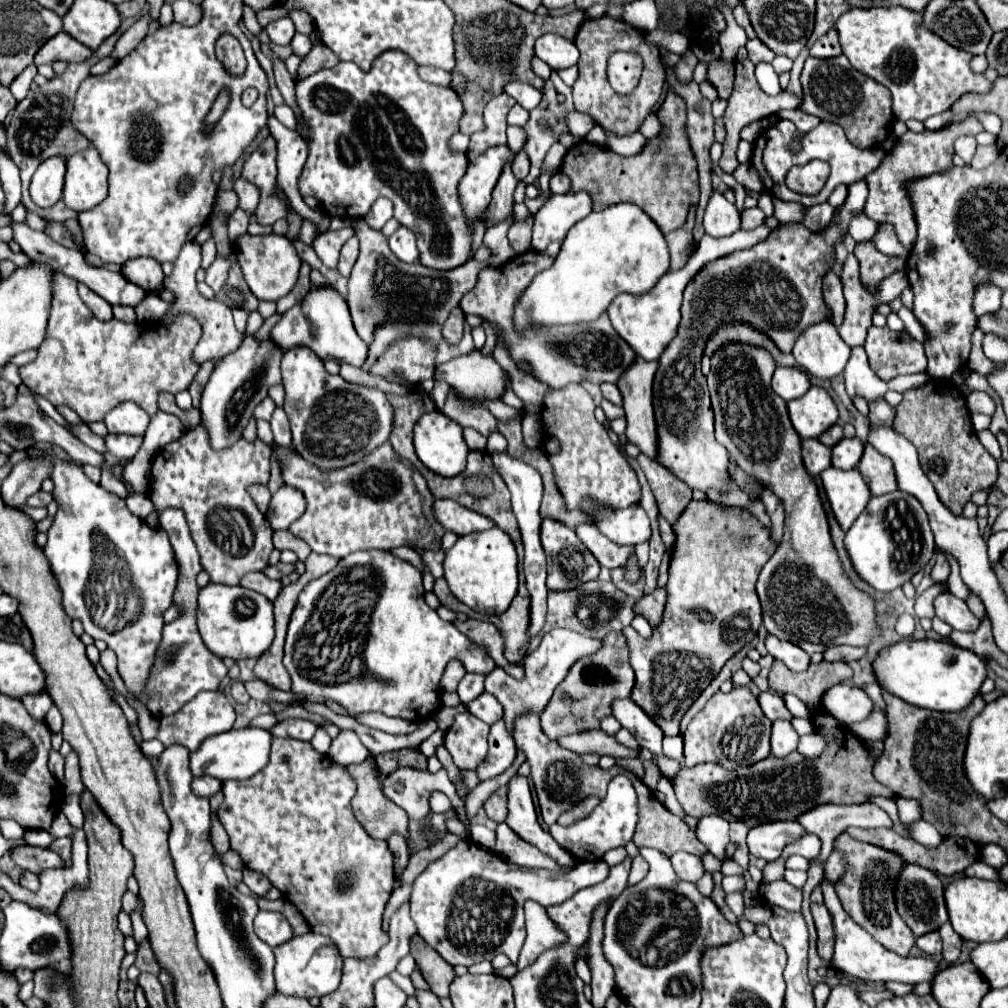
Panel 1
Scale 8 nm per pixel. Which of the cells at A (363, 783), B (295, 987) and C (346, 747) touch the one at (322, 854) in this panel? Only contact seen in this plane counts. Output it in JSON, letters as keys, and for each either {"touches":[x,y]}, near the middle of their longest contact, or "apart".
{"A":{"touches":[353,812]},"B":{"touches":[331,939]},"C":{"touches":[335,762]}}

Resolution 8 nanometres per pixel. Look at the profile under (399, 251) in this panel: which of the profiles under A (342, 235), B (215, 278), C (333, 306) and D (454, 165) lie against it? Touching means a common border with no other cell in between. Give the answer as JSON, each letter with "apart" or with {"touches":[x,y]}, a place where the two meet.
{"A":"apart","B":"apart","C":"apart","D":{"touches":[415,239]}}

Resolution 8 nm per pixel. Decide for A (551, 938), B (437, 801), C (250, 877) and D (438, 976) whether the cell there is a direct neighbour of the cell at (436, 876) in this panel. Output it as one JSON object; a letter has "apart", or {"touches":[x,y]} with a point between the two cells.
{"A":{"touches":[524,923]},"B":"apart","C":"apart","D":{"touches":[435,950]}}

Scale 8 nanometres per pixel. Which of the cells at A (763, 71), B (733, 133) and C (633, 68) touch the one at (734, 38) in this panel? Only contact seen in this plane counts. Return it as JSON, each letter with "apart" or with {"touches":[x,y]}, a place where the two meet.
{"A":"apart","B":{"touches":[737,53]},"C":"apart"}

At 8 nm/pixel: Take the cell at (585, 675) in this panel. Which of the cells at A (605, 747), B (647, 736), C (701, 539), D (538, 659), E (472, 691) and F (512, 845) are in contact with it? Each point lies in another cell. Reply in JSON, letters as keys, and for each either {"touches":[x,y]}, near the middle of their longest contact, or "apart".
{"A":{"touches":[577,732]},"B":{"touches":[616,699]},"C":{"touches":[629,662]},"D":{"touches":[569,671]},"E":"apart","F":"apart"}

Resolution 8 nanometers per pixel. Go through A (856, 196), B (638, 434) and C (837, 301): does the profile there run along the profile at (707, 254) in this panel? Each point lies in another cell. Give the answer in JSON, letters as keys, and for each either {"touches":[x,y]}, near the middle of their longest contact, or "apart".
{"A":{"touches":[694,275]},"B":{"touches":[646,359]},"C":"apart"}

